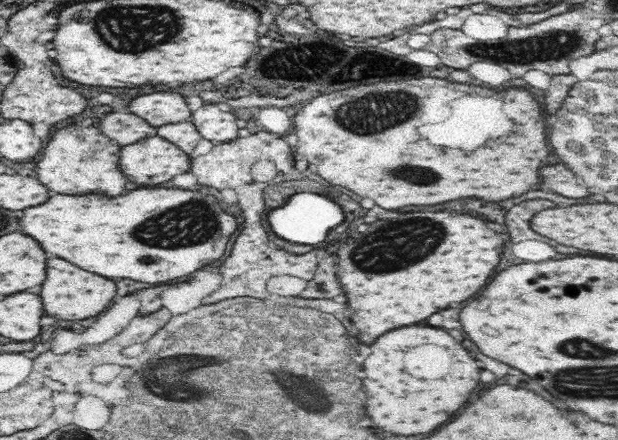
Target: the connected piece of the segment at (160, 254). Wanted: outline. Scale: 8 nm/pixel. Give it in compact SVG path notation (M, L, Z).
M135 189L123 197L105 197L105 195L53 195L43 205L23 210L20 217L20 231L35 237L41 249L55 257L65 257L65 261L73 261L73 265L81 265L81 269L89 269L91 273L101 273L103 277L115 279L133 279L140 283L167 285L172 279L186 277L221 259L225 253L225 245L231 235L237 231L237 221L227 215L213 195L203 197L201 193L173 189Z

